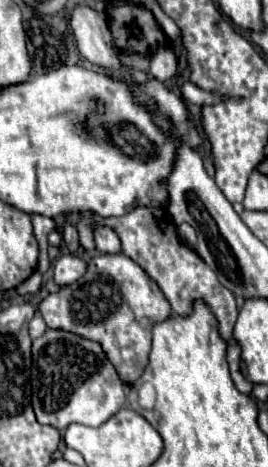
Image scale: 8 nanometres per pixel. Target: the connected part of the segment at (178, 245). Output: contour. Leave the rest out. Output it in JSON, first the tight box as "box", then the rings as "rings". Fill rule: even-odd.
{"box":[120,206,252,394],"rings":[[[150,206],[132,208],[132,212],[128,212],[126,216],[120,216],[120,236],[122,236],[122,252],[128,258],[132,258],[140,268],[144,268],[150,278],[154,278],[158,282],[158,286],[166,294],[168,302],[172,304],[172,310],[178,316],[190,316],[192,304],[196,300],[202,300],[204,304],[208,304],[208,308],[212,310],[212,314],[218,320],[218,332],[220,332],[222,340],[228,344],[226,356],[228,356],[232,380],[240,392],[250,394],[252,384],[248,380],[244,380],[244,376],[240,374],[240,348],[236,348],[236,344],[230,342],[232,328],[234,328],[234,322],[238,316],[234,294],[230,290],[226,290],[216,280],[216,274],[212,272],[212,268],[208,268],[208,264],[204,264],[204,260],[186,242],[182,242],[172,216],[168,216],[168,210],[150,208]]]}

